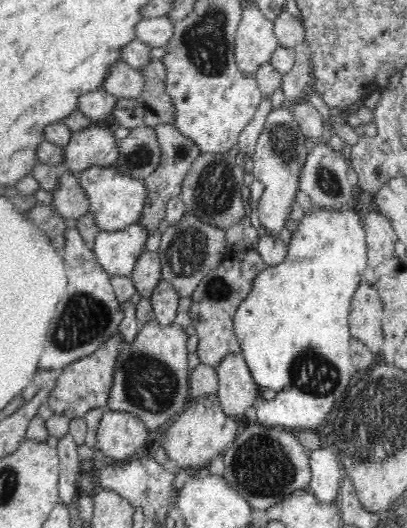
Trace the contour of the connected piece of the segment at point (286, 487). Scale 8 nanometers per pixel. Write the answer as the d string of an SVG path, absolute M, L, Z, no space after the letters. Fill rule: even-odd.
M261 423L248 425L222 454L226 481L255 511L266 511L289 494L297 490L308 490L310 485L310 456L306 454L300 440L295 438L293 431L285 430L283 427L268 427Z

